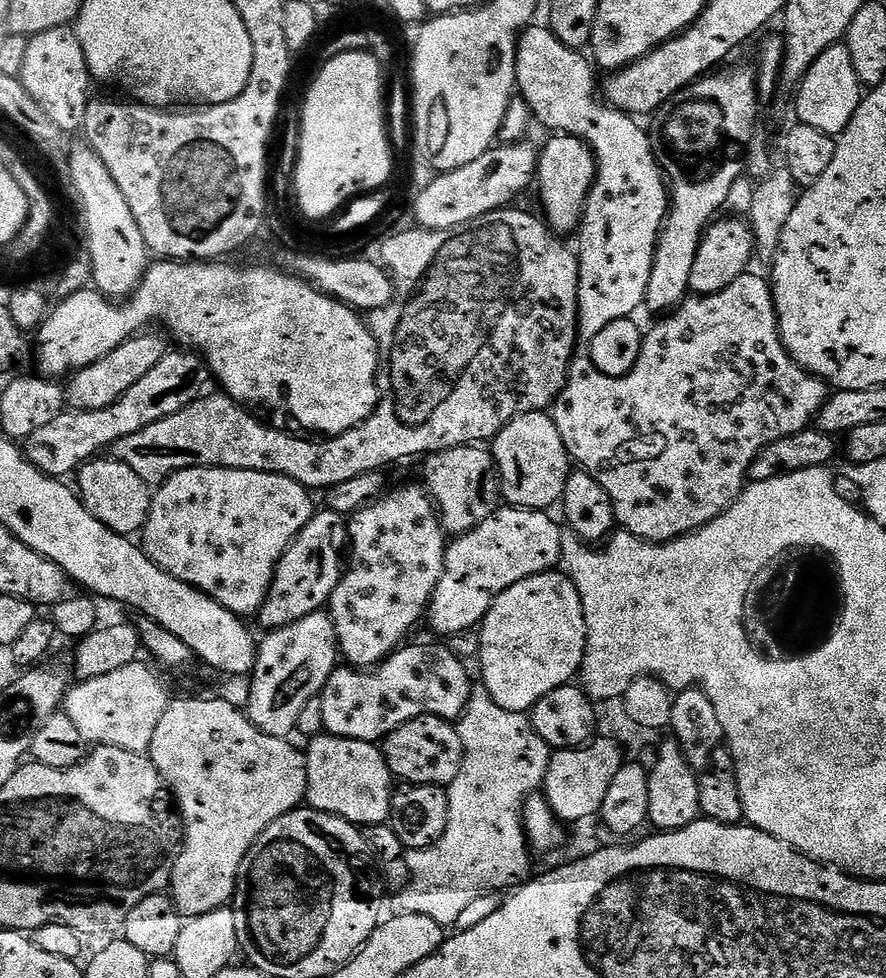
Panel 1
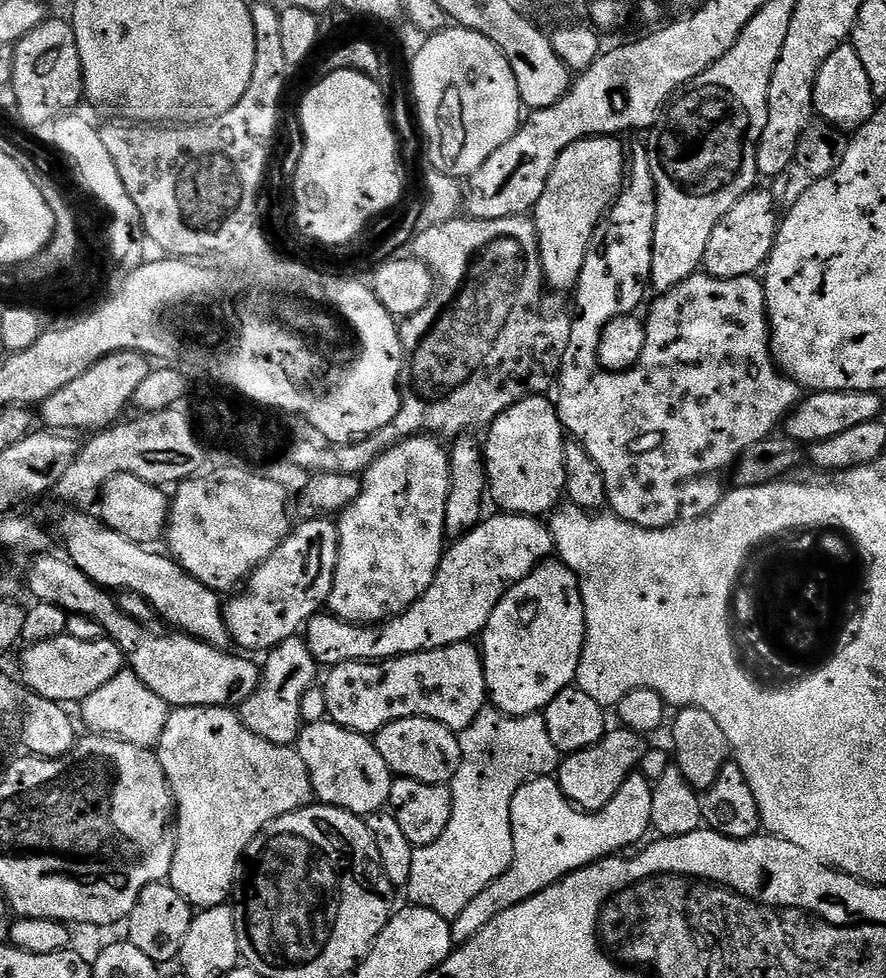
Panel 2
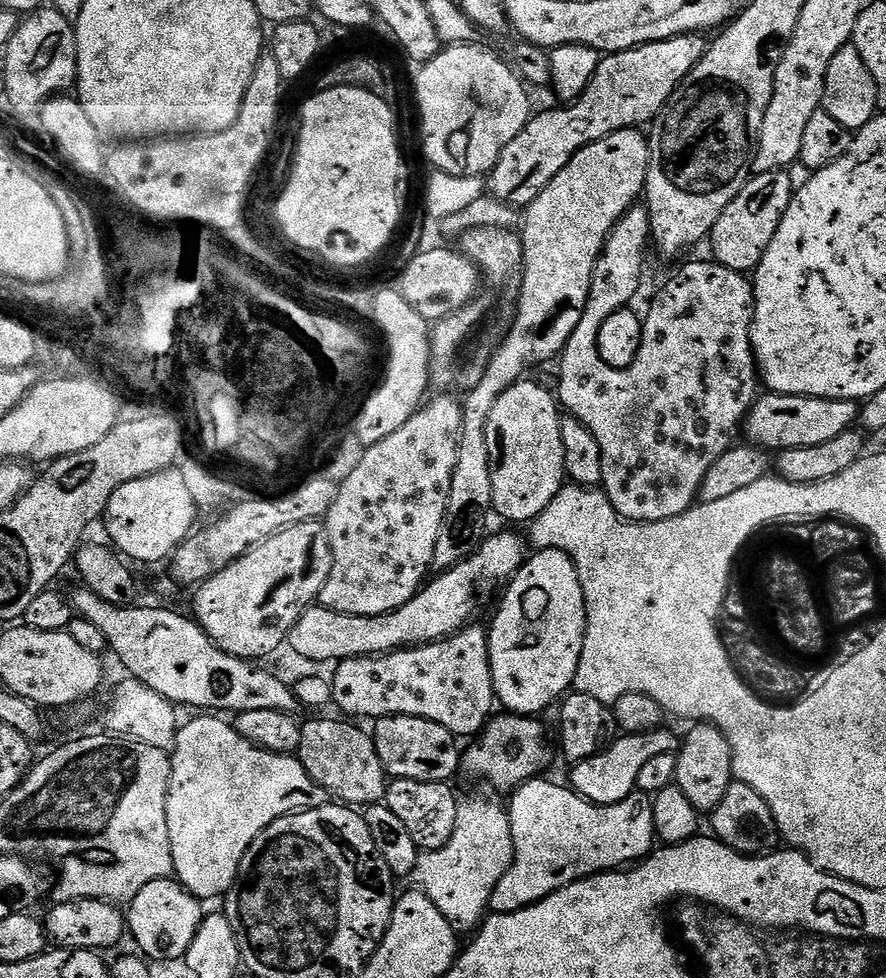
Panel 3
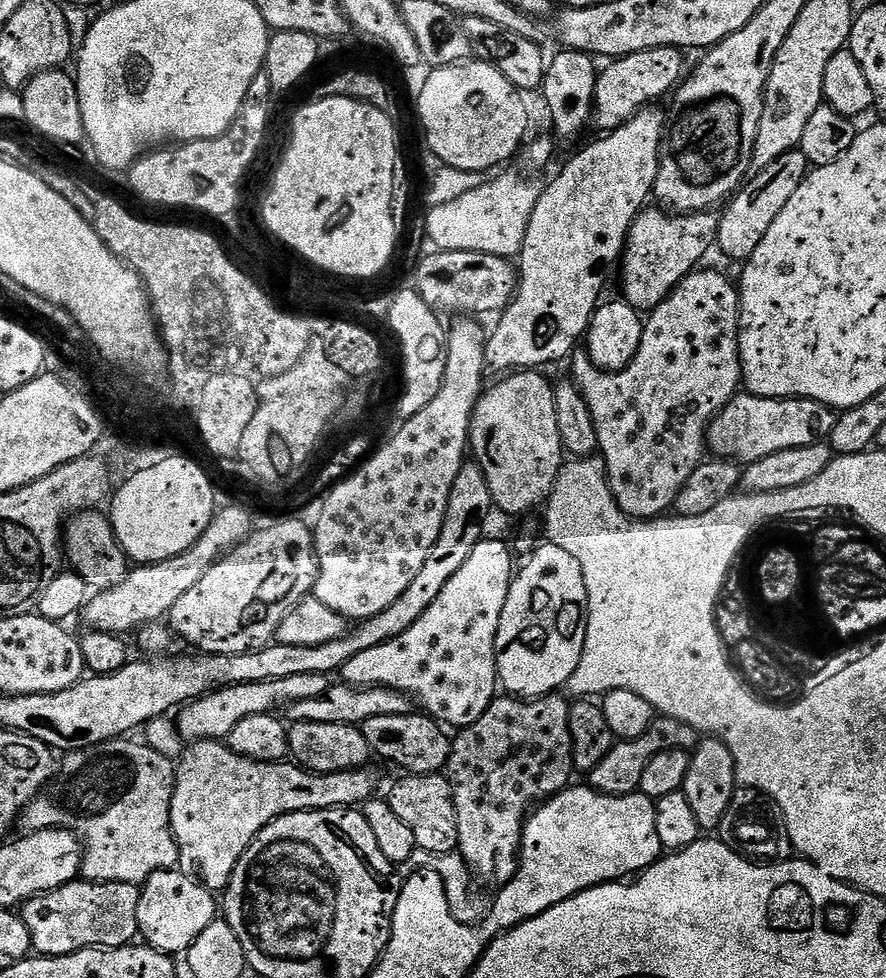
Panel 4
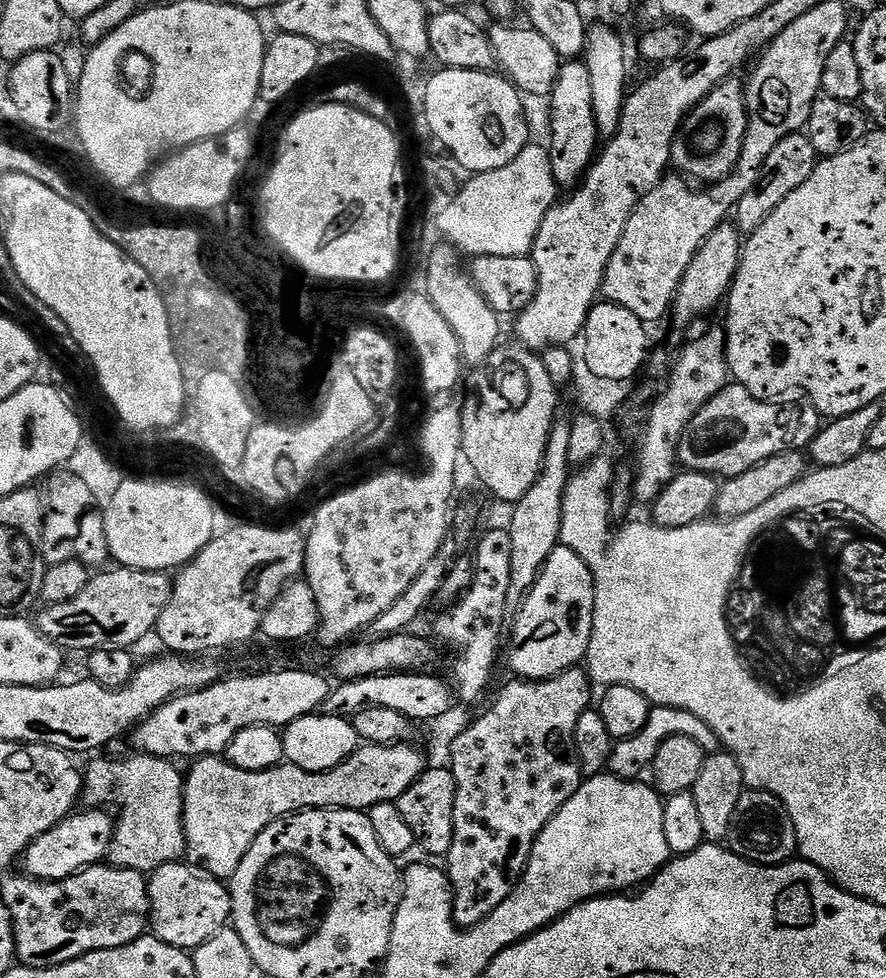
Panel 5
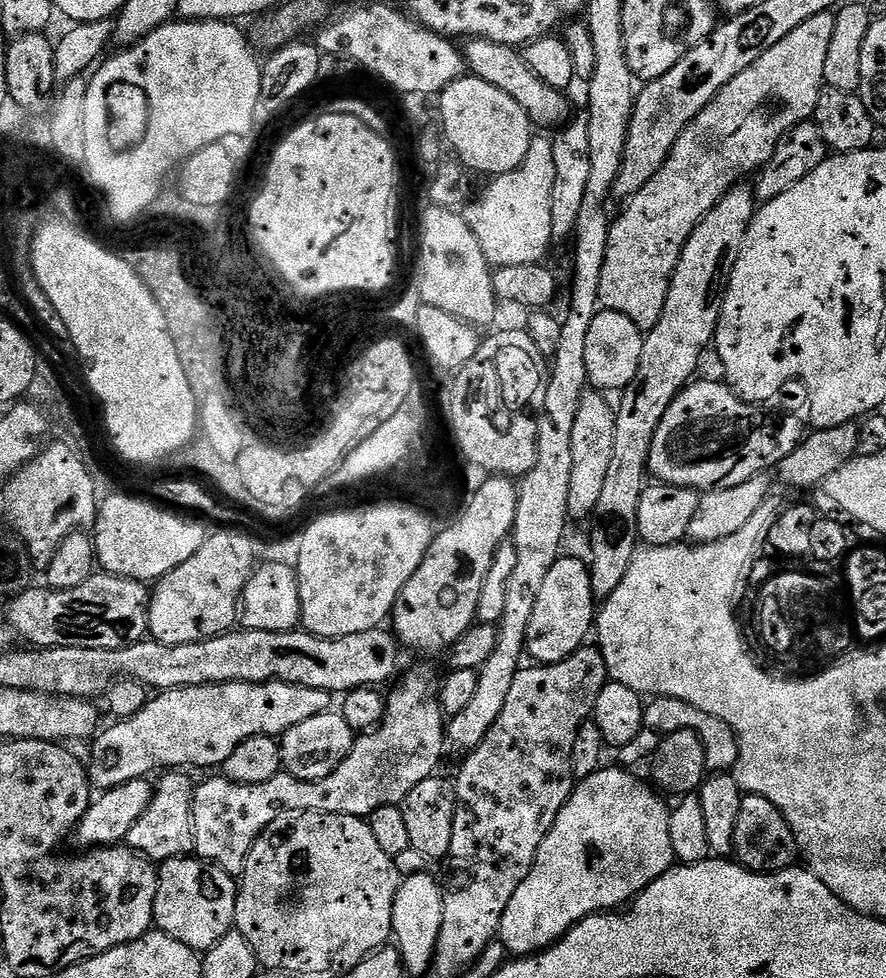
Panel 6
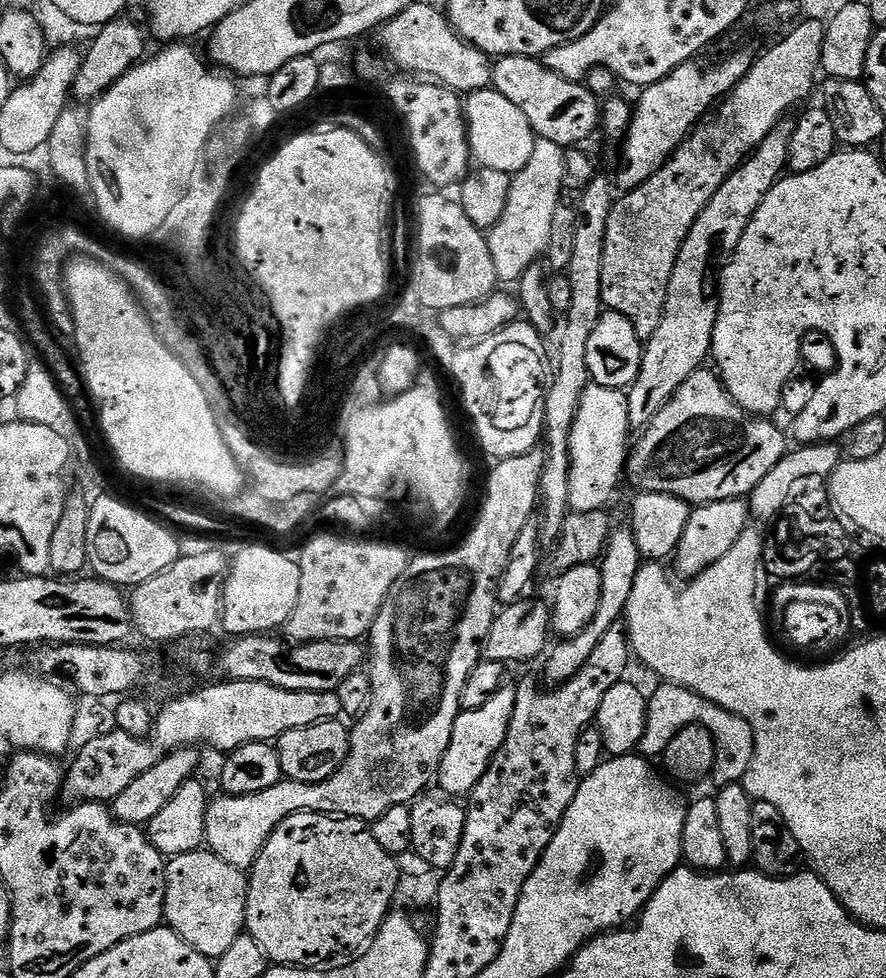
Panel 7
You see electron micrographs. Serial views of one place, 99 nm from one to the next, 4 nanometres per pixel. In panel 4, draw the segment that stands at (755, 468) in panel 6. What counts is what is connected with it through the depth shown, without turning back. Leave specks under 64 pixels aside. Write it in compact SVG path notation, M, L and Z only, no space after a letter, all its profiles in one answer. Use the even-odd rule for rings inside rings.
M737 394L709 424L706 448L713 457L747 466L766 458L766 454L778 454L778 450L790 450L831 437L836 417L837 413L833 409L825 408L823 404L813 400L799 398L779 400L765 396Z

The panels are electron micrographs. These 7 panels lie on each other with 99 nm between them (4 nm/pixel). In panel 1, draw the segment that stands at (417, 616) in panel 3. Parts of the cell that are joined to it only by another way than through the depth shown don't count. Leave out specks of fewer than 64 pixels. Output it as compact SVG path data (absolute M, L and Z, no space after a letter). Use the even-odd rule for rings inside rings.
M501 507L486 522L463 536L455 537L447 545L444 553L444 573L432 595L430 620L432 628L440 636L456 636L459 632L468 632L483 624L484 616L494 606L498 594L510 590L518 582L543 572L553 571L561 563L562 528L551 520L544 510L531 508Z

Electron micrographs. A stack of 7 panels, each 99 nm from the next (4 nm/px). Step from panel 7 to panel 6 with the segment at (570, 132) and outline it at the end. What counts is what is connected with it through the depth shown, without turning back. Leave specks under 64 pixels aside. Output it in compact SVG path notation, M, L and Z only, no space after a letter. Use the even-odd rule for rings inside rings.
M469 39L465 44L468 45L463 45L462 51L467 71L477 76L482 82L488 82L502 94L508 95L528 115L528 119L537 129L556 127L559 129L569 123L568 100L564 97L567 95L561 89L552 88L546 82L539 80L528 69L528 64L519 51L489 40Z

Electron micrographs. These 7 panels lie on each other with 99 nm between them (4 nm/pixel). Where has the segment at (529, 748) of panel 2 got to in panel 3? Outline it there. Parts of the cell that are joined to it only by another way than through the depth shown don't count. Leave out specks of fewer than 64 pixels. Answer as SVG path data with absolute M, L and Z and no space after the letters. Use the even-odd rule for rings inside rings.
M468 796L458 803L458 822L450 842L433 852L424 852L416 862L411 879L457 930L479 929L489 915L492 895L512 868L514 842L505 805L488 796Z

